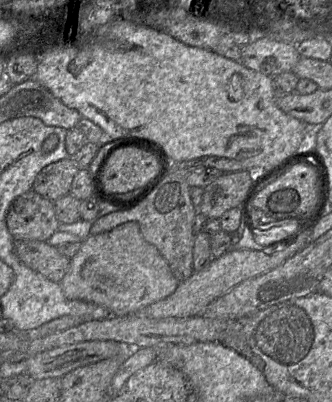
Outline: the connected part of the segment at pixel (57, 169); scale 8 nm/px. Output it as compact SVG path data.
M71 157L52 163L38 173L32 190L51 201L56 201L70 193L71 184L79 170Z

